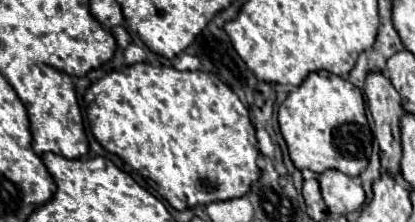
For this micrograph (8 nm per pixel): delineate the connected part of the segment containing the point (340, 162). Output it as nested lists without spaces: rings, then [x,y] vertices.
[[[326,70],[308,74],[308,78],[292,90],[278,108],[278,122],[290,158],[298,170],[308,168],[322,174],[334,168],[348,176],[358,176],[366,170],[372,132],[366,118],[364,94],[348,80]]]

